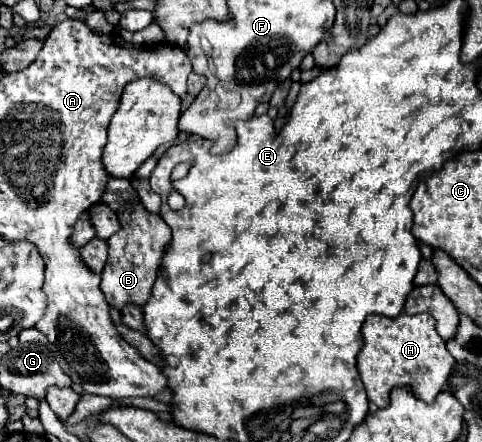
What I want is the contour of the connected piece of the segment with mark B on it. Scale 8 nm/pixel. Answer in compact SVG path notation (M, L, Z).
M139 200L125 202L117 210L117 216L121 222L121 230L119 234L107 240L109 258L105 270L101 272L101 290L107 302L117 310L121 310L125 302L135 302L137 306L143 306L147 302L151 294L151 286L157 278L161 258L171 240L171 230L159 214L149 212Z

